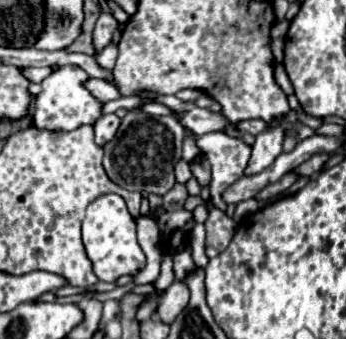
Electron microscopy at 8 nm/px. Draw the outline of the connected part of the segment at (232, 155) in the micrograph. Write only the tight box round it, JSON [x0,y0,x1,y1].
[197,131,251,211]

